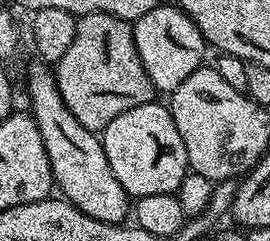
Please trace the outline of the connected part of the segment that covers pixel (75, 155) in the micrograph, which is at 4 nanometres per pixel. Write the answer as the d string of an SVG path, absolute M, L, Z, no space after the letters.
M36 63L28 73L28 101L30 112L38 131L42 135L42 143L46 147L46 155L52 164L52 179L57 190L62 192L63 200L69 201L75 209L80 209L90 219L105 221L111 225L119 225L130 213L128 192L114 179L114 171L110 171L110 163L106 159L103 140L90 132L74 115L62 99L56 86L56 74L47 64Z

